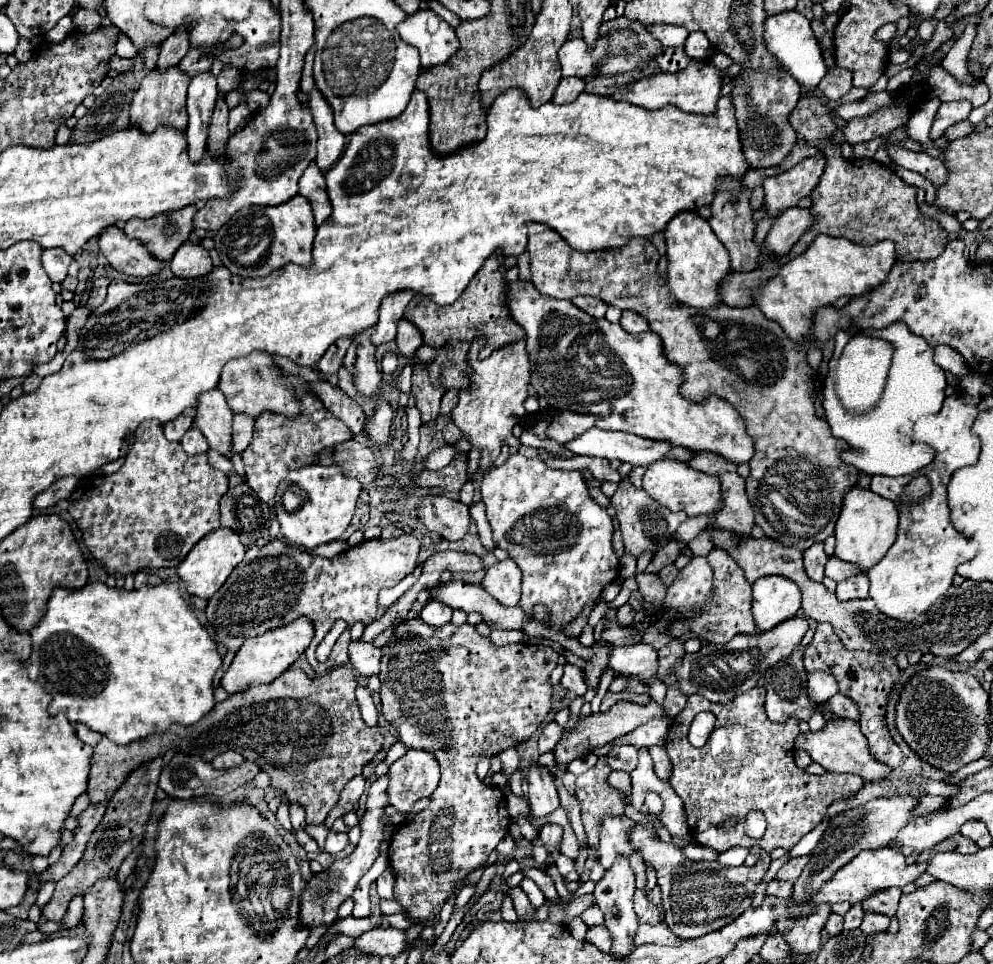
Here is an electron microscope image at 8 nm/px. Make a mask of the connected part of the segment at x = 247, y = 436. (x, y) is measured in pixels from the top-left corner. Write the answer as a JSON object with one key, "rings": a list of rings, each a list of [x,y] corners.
{"rings":[[[235,414],[233,418],[233,450],[243,452],[255,434],[255,420],[245,416],[245,414]]]}

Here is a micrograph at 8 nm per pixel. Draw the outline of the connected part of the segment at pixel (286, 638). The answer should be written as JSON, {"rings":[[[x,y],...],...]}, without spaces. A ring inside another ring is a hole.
{"rings":[[[297,618],[295,622],[291,622],[287,626],[267,630],[267,634],[261,634],[259,638],[249,638],[237,650],[231,666],[227,668],[227,672],[221,678],[221,686],[227,690],[227,694],[235,694],[235,692],[243,692],[257,684],[273,682],[305,652],[311,638],[313,638],[313,626],[311,626],[309,618]]]}

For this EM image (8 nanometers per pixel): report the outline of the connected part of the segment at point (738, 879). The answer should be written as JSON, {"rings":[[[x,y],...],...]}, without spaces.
{"rings":[[[641,826],[633,828],[631,842],[633,848],[641,848],[645,864],[657,870],[657,882],[661,886],[667,926],[673,934],[681,938],[697,938],[727,926],[727,922],[733,922],[743,910],[751,906],[755,888],[763,880],[771,862],[769,854],[763,852],[753,868],[719,866],[715,870],[715,862],[691,862],[683,856],[681,848],[655,840],[655,836],[651,832],[645,832]]]}

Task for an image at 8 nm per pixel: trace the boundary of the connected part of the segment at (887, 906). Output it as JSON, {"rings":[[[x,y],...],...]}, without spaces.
{"rings":[[[901,888],[879,890],[879,894],[871,894],[871,898],[865,898],[861,906],[865,912],[881,912],[885,916],[895,916],[899,898],[901,898]]]}

